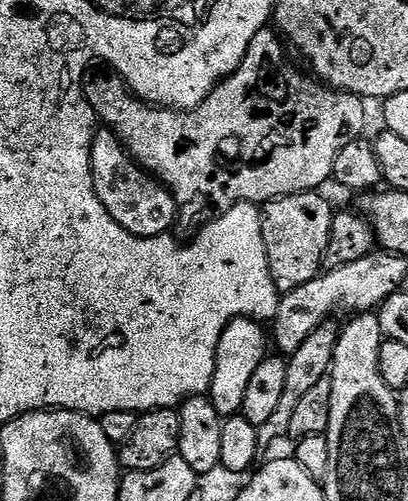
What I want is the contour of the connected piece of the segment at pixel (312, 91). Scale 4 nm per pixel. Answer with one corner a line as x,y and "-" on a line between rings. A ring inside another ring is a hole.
267,27
262,29
256,35
256,39
252,39
252,43
248,47
248,51
244,55
244,59
236,72
231,73
229,77
223,77
221,83
197,107
189,111
175,111
170,107
159,108
159,106
151,105
149,101
142,100
141,97
135,97
130,92
122,76
114,72
113,69
103,67
98,63
91,63
82,76
84,99
88,99
95,118
105,128
110,129
119,137
122,141
122,146
130,152
131,157
147,173
157,177
173,193
174,201
177,203
179,211
176,218
177,224
179,226
187,225
190,229
198,229
201,225
209,226
221,214
226,213
231,207
238,205
242,201
265,203
275,201
277,197
287,197
288,195
296,195
297,193
312,193
321,190
323,188
321,185
326,180
329,182
333,178
336,155
340,155
340,151
344,151
344,147
348,147
348,143
359,140
365,134
362,132
366,129
367,102
363,98
355,95
355,93
346,93
342,89
331,89
329,85
319,83
313,76
307,75
305,77
300,70
286,65
285,48
287,49
287,46
284,44
283,38
273,28

